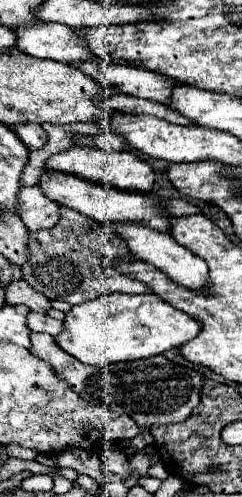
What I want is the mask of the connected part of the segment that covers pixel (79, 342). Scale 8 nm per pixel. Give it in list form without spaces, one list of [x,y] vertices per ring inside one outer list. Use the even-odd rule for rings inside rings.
[[[107,294],[95,300],[73,306],[65,316],[65,332],[55,340],[57,344],[85,364],[111,366],[115,362],[149,358],[169,350],[177,350],[183,342],[195,338],[201,322],[185,312],[171,308],[157,294]]]

